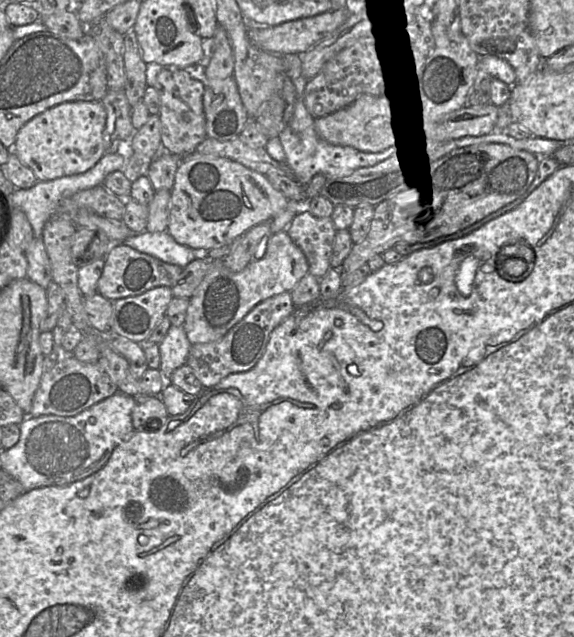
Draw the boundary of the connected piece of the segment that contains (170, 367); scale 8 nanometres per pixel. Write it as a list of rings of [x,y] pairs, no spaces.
[[[171,325],[167,335],[158,346],[160,350],[159,370],[168,383],[172,373],[177,368],[186,365],[192,345],[183,326]]]

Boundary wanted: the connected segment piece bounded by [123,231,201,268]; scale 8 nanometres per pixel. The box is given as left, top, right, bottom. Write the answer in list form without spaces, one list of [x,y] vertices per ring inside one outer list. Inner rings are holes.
[[[167,231],[136,233],[127,238],[123,244],[165,263],[178,265],[182,268],[201,255],[195,250],[179,244]]]

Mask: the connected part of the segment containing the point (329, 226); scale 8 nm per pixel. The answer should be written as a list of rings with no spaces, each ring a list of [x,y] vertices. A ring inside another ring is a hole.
[[[303,208],[286,229],[304,253],[309,274],[323,278],[331,268],[331,256],[337,229],[331,217],[318,218]]]

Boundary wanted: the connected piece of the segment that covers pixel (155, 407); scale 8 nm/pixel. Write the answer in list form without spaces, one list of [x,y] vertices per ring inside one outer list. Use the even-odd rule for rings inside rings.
[[[135,395],[132,411],[132,424],[135,431],[153,429],[160,425],[169,415],[159,396]]]

